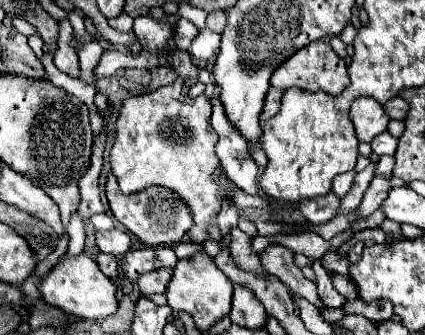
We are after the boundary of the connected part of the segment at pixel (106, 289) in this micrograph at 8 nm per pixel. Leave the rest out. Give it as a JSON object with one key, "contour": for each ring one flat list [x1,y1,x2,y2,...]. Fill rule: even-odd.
{"contour":[[84,253,78,257,62,257,58,265,42,279,40,293,46,303,56,305,64,313,78,319,104,319,118,311,116,285,100,271,98,263]]}

